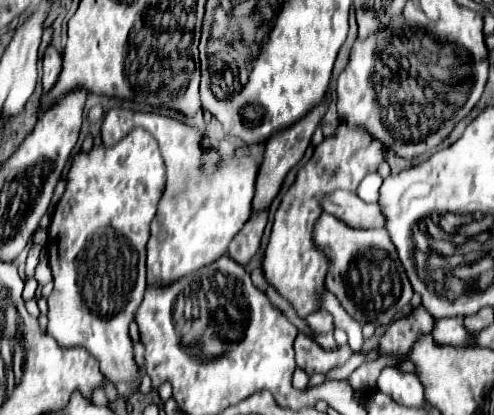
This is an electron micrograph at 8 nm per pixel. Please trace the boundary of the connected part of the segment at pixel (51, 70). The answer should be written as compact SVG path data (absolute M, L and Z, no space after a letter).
M49 44L43 52L43 92L53 88L59 72L61 72L61 54L53 44Z

